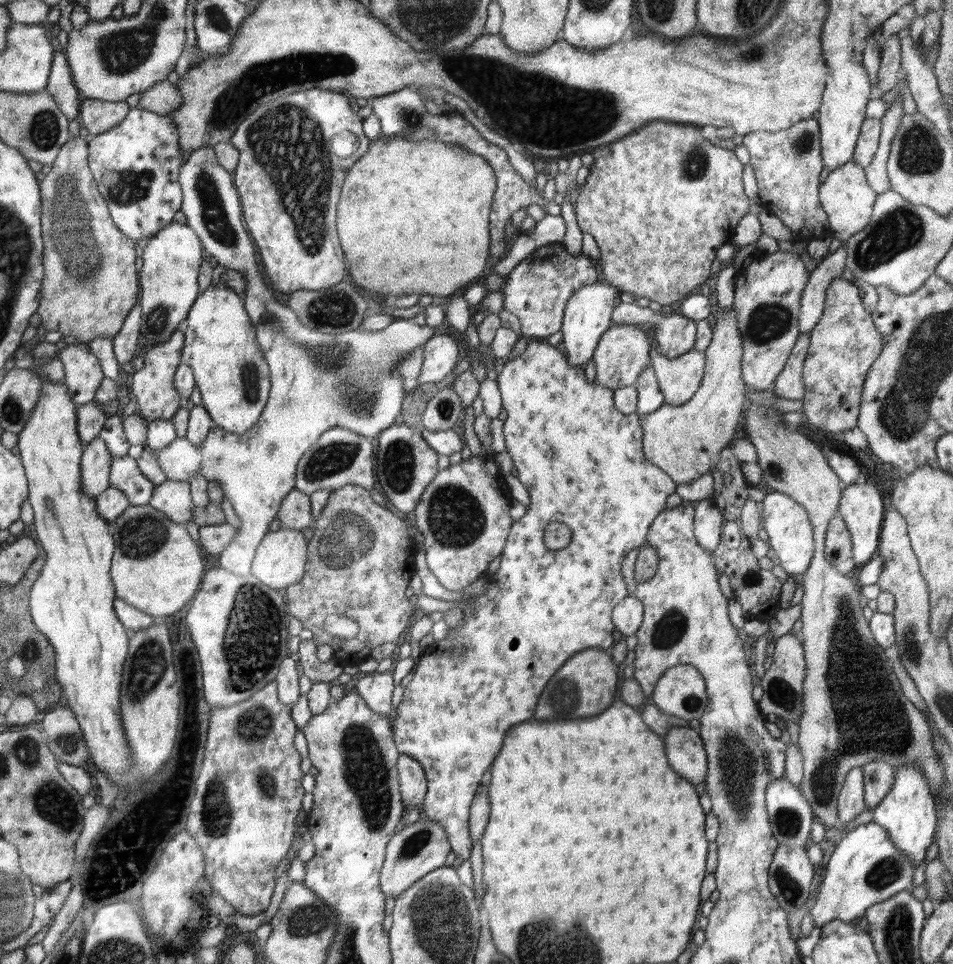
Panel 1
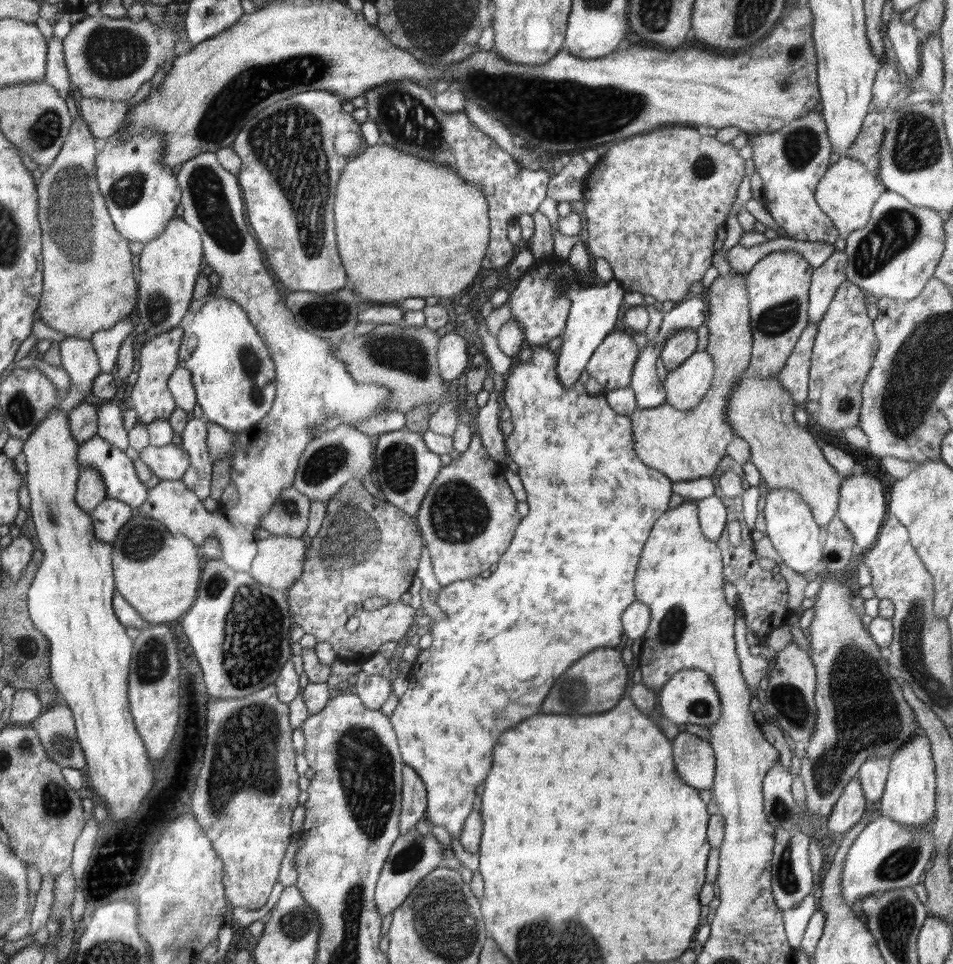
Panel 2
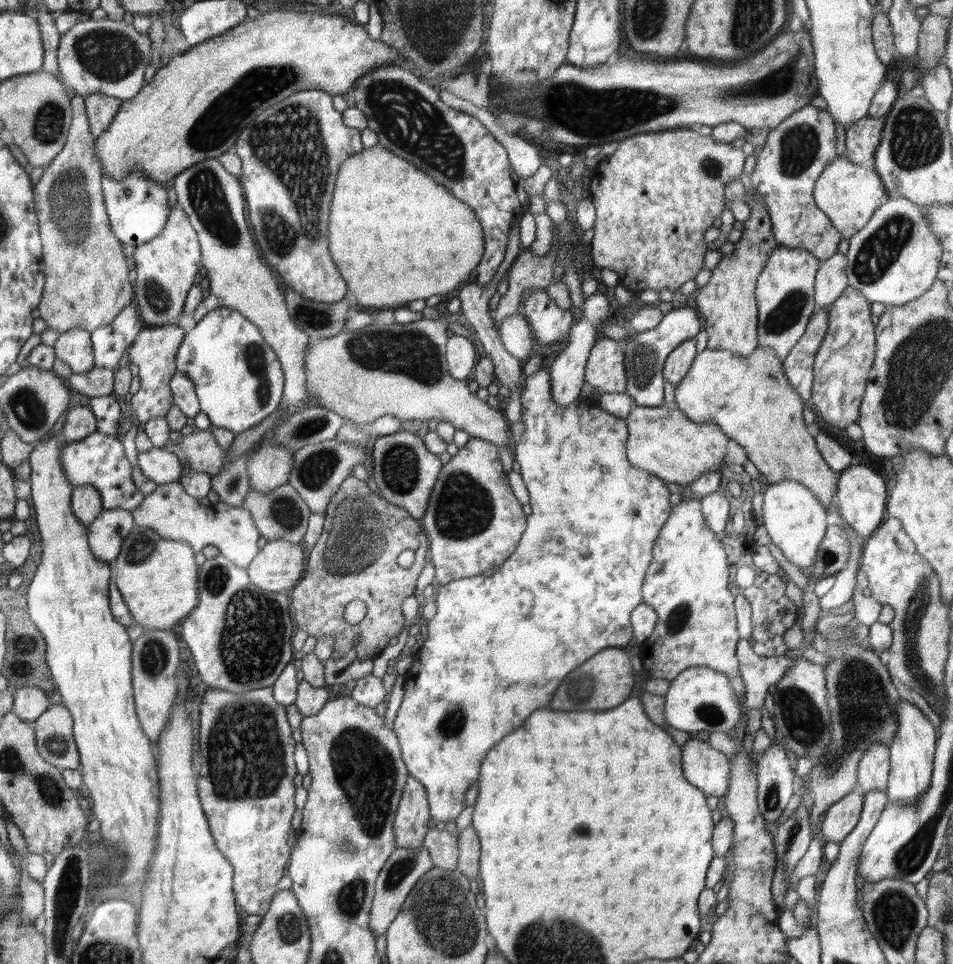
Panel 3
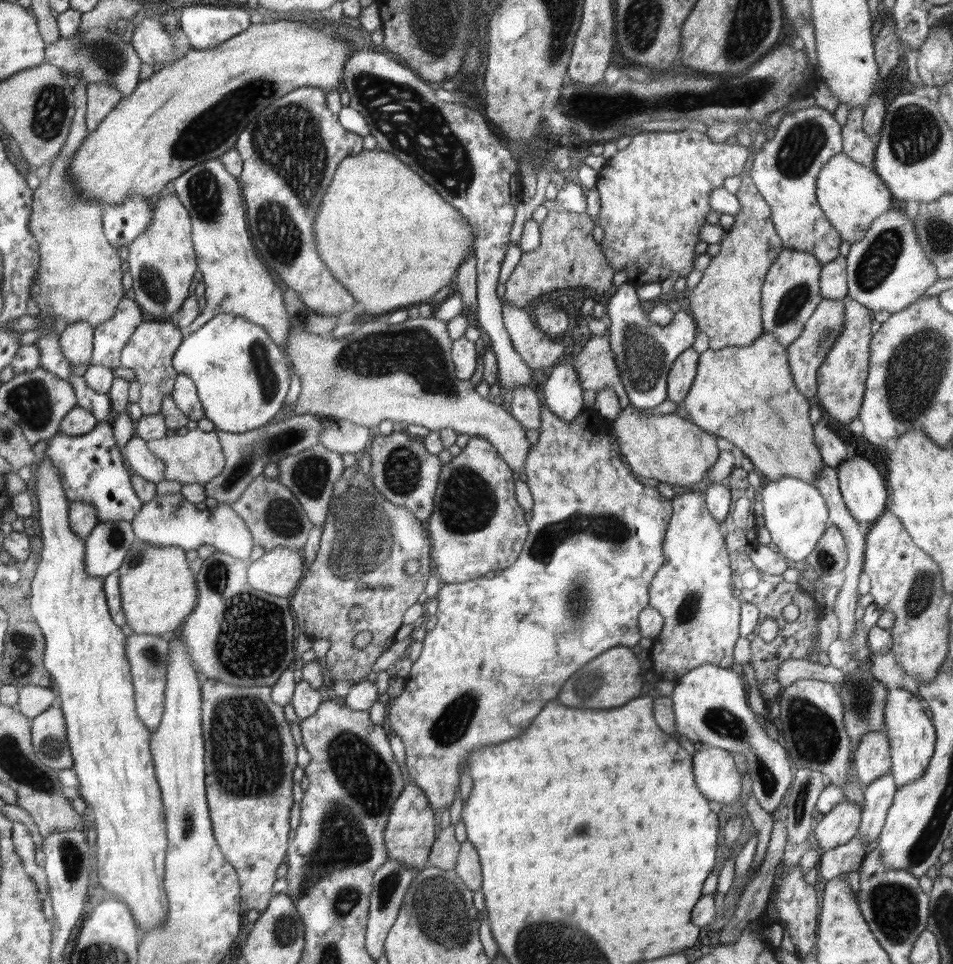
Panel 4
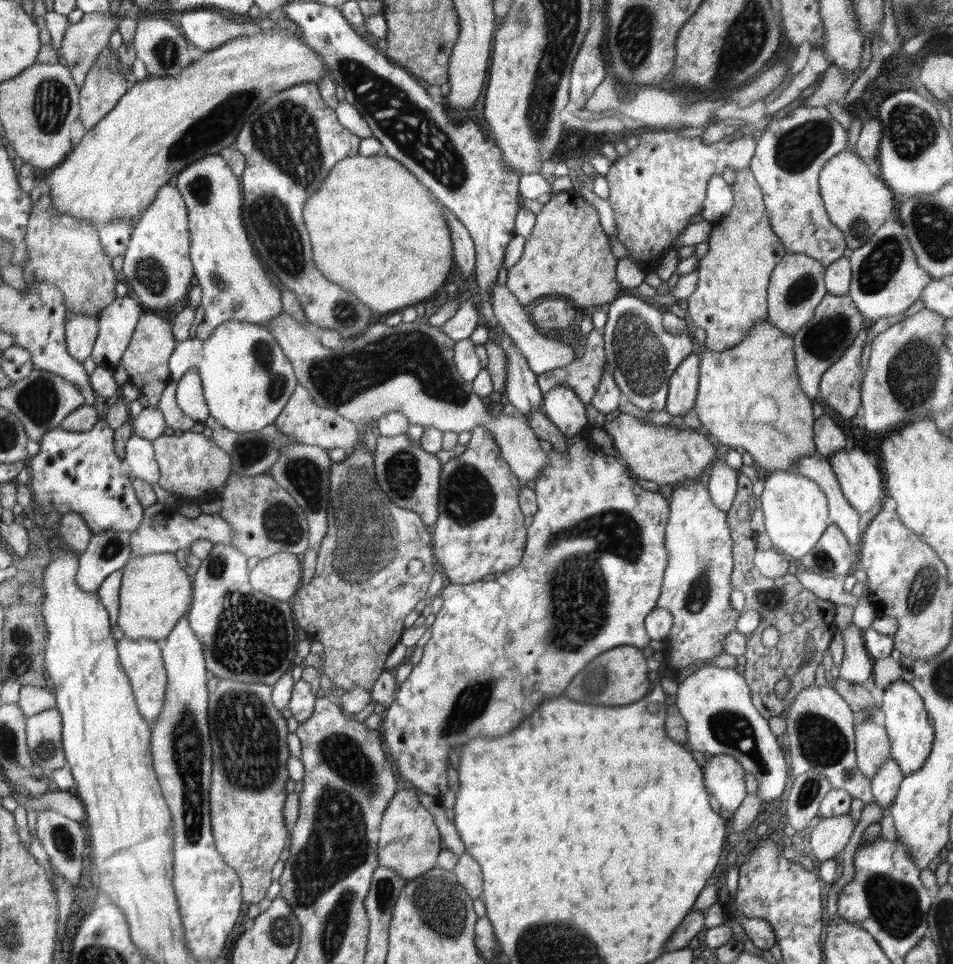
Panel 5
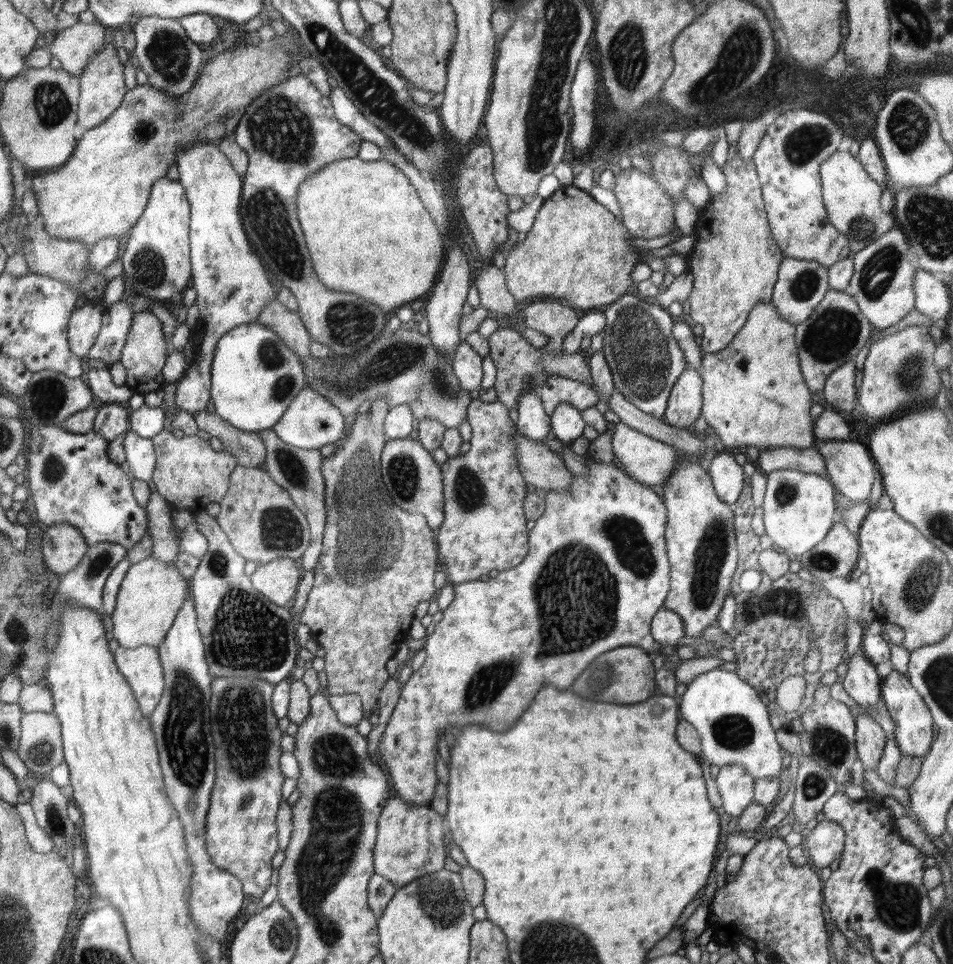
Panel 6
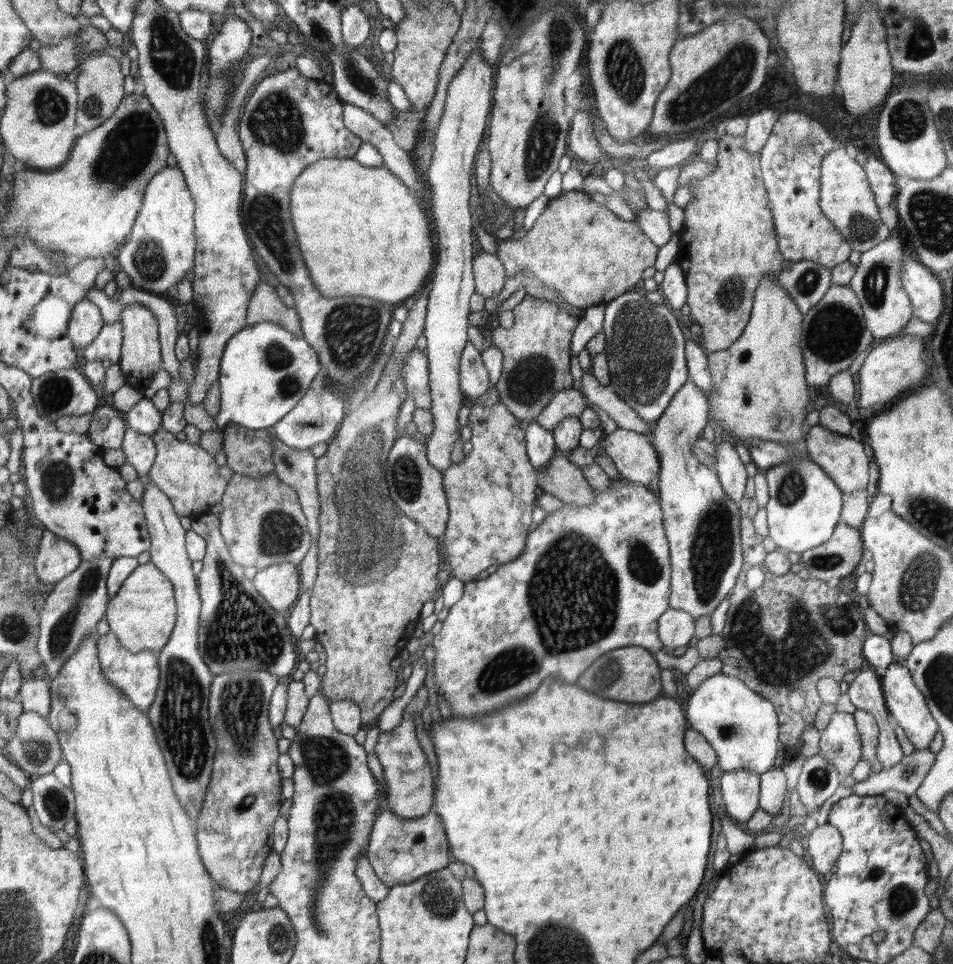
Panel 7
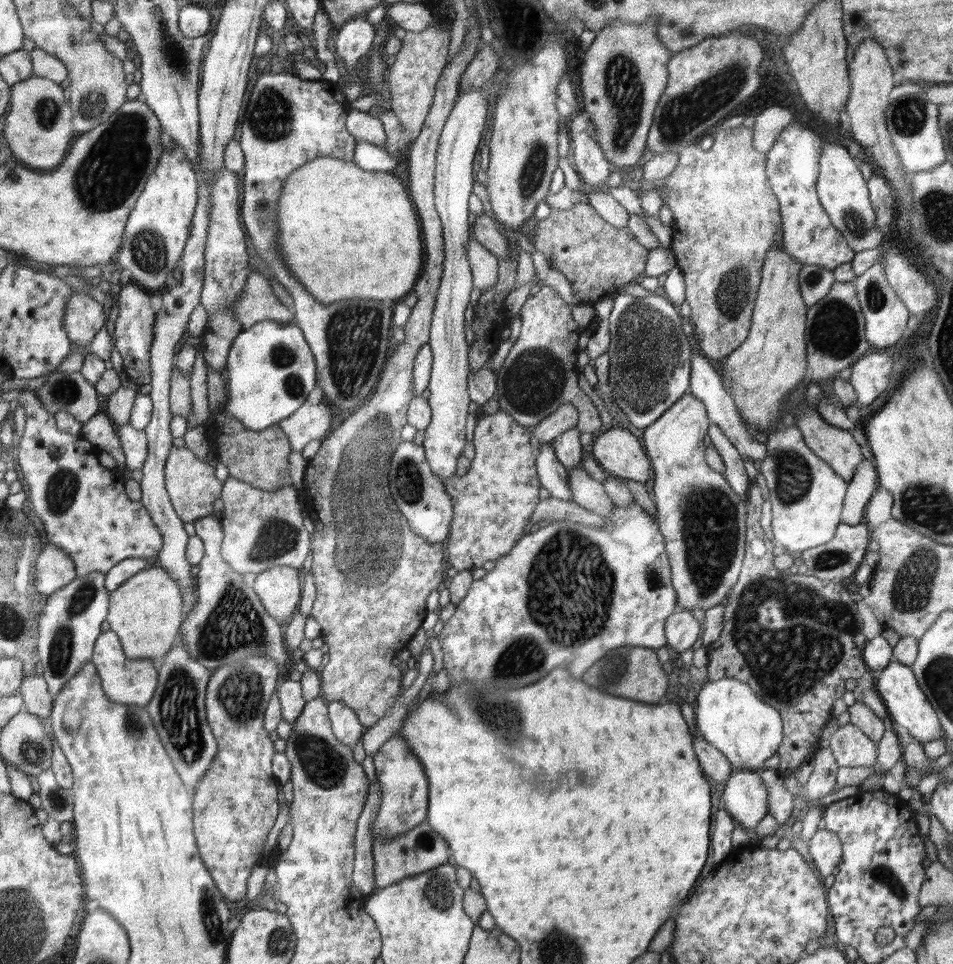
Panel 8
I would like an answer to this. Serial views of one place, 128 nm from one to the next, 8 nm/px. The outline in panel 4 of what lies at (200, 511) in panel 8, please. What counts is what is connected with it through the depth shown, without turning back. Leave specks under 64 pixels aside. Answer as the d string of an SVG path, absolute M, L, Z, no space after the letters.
M199 429L182 431L175 436L148 440L145 444L150 452L166 461L164 479L177 480L182 484L205 485L218 476L225 467L225 456L215 431L202 432Z

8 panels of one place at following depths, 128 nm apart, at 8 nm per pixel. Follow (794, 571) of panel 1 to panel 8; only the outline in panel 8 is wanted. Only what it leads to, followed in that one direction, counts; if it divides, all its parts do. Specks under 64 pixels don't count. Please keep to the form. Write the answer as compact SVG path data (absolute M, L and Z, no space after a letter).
M795 424L790 425L780 433L768 435L766 444L766 458L757 464L758 472L764 475L769 488L770 504L772 505L771 526L774 534L774 543L781 545L793 555L802 551L826 544L841 523L842 505L846 497L847 482L842 480L826 464L820 460L804 443L803 435Z

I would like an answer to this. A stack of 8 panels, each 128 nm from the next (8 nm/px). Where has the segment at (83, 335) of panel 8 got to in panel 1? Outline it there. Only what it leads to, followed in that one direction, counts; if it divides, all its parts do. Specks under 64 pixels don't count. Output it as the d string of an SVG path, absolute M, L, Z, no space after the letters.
M86 344L68 345L58 351L64 363L65 383L72 401L78 406L95 400L95 394L104 376L100 362Z

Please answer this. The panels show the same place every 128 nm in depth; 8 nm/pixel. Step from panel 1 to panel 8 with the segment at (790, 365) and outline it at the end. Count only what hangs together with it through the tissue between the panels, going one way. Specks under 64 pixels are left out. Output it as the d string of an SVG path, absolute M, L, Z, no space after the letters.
M835 280L830 293L807 310L804 339L809 375L815 382L834 377L871 350L865 338L865 318L852 282Z

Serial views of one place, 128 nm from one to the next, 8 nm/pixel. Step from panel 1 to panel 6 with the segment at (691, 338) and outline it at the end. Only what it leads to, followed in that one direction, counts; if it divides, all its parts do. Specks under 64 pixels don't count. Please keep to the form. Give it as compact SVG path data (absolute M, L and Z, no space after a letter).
M687 366L684 373L678 376L676 383L672 387L667 408L661 420L681 430L692 430L694 422L702 414L702 383L702 372L695 370L692 366Z

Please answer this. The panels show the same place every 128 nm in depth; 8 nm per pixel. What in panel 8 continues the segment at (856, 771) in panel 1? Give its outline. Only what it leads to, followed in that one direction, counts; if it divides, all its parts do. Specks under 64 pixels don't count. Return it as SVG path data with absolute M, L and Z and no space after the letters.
M818 829L808 843L809 862L820 877L832 875L842 856L842 842L828 829Z

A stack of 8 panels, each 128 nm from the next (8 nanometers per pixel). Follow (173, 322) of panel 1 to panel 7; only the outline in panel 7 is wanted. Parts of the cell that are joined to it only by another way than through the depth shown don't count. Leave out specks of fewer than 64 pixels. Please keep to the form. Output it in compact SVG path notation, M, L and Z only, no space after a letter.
M178 164L163 168L150 179L142 198L142 208L117 258L132 287L151 294L168 293L170 286L177 285L193 270L196 246L194 213L195 202Z

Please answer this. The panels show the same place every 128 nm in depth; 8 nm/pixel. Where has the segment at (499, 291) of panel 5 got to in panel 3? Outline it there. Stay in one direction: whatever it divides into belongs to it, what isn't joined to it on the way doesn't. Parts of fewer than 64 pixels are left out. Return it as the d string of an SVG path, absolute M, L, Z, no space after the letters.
M522 314L506 317L498 330L504 348L522 364L535 354L532 349L534 338Z

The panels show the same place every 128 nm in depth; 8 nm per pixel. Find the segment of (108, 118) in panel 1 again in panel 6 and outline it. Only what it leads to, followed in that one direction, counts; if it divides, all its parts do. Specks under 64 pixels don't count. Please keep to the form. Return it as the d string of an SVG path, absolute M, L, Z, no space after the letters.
M114 46L108 47L101 56L97 56L88 63L88 66L84 68L84 74L79 78L79 87L77 122L84 126L84 130L90 130L110 117L128 93L124 85L123 64Z

